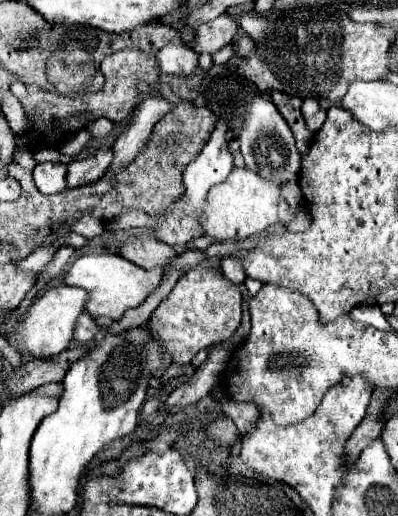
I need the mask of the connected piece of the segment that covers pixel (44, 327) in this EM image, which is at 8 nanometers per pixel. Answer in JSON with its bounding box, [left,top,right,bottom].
[16,285,88,359]

